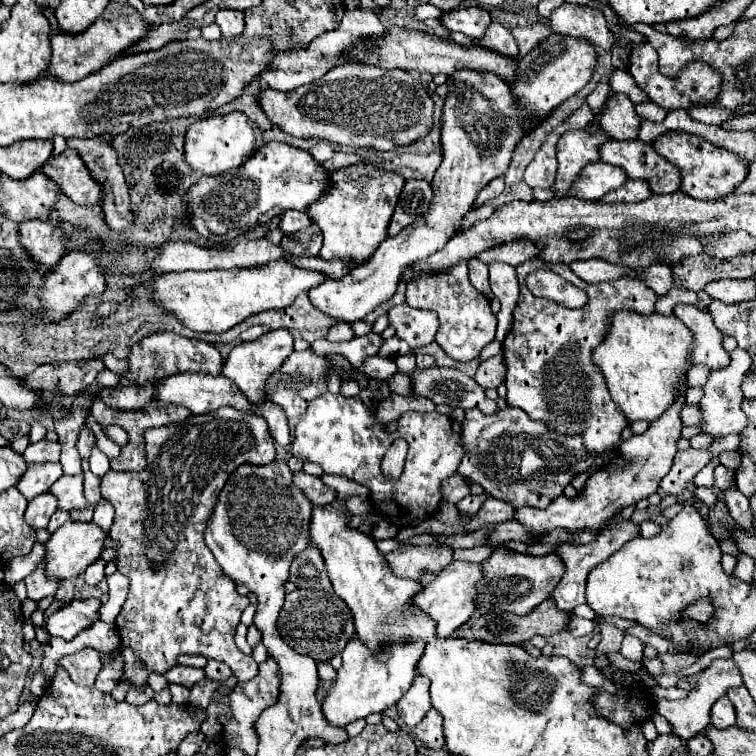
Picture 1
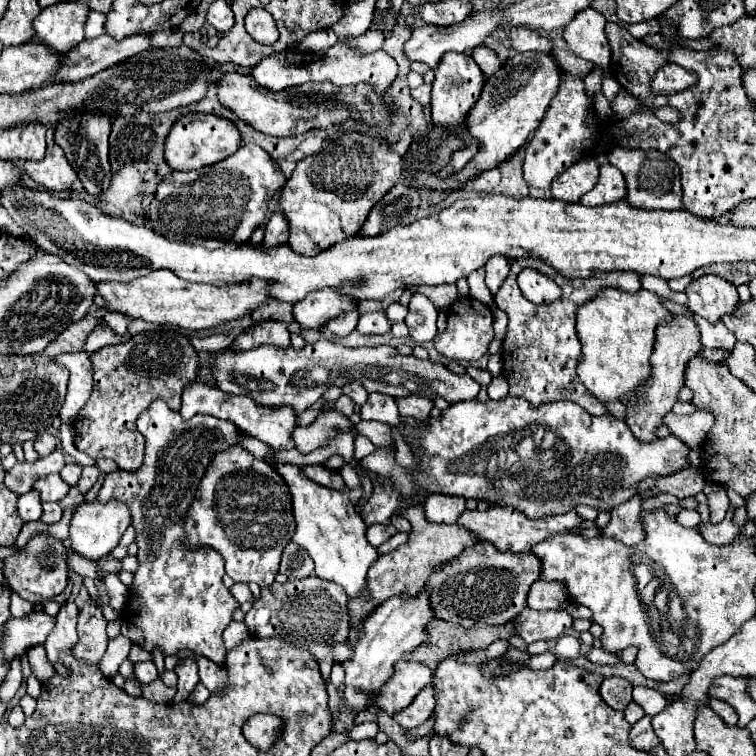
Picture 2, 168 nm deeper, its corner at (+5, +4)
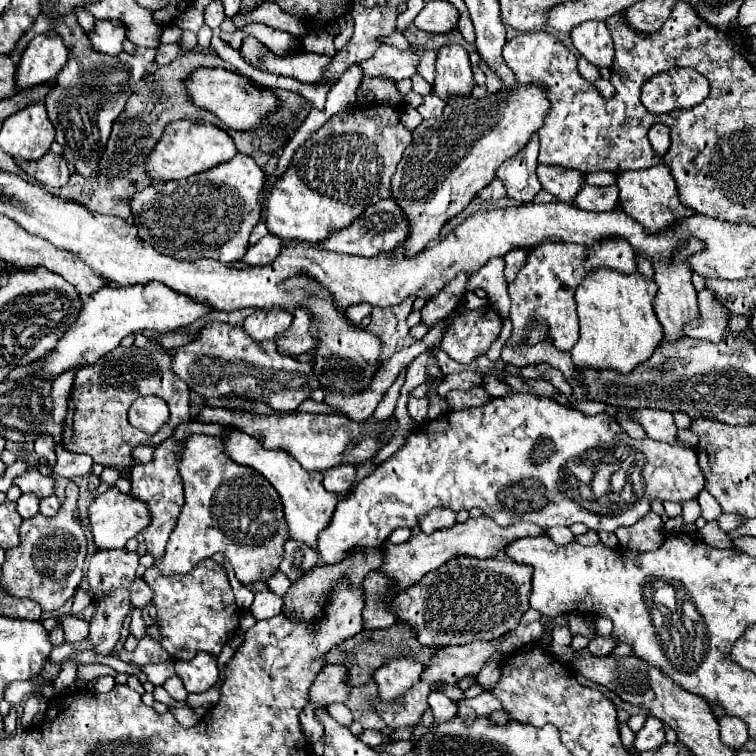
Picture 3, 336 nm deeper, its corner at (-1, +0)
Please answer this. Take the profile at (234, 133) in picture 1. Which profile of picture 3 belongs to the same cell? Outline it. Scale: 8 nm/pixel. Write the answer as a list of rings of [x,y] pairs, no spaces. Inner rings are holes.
[[[178,120],[172,122],[166,130],[156,148],[152,150],[152,156],[148,156],[148,172],[154,180],[180,180],[188,178],[192,174],[204,172],[206,168],[214,168],[218,164],[224,164],[232,160],[238,154],[234,140],[228,132],[222,128],[210,124],[210,122],[192,122],[192,120]]]

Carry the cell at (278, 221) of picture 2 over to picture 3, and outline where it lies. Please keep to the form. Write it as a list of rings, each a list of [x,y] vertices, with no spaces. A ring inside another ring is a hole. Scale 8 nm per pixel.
[[[266,234],[258,244],[248,248],[248,252],[244,256],[244,262],[246,264],[268,264],[268,262],[272,262],[280,254],[282,244],[284,242],[278,236]]]

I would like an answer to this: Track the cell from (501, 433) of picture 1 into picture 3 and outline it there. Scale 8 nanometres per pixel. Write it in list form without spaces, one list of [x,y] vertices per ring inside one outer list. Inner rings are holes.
[[[508,394],[504,398],[494,398],[480,408],[448,412],[442,418],[436,418],[424,428],[412,432],[396,454],[392,454],[368,478],[358,482],[352,494],[336,506],[332,524],[320,534],[318,556],[326,564],[336,564],[344,558],[344,552],[356,546],[382,546],[392,530],[418,526],[418,518],[436,506],[448,506],[454,510],[482,508],[484,514],[496,520],[500,526],[526,522],[528,518],[528,522],[534,522],[542,528],[572,526],[574,522],[582,522],[596,532],[614,532],[618,526],[628,526],[640,520],[648,512],[648,500],[658,498],[662,502],[684,502],[698,498],[702,488],[704,476],[700,472],[696,452],[690,448],[656,442],[652,438],[634,440],[610,414],[588,416],[578,410],[564,408],[550,398],[534,394]],[[536,448],[538,466],[534,466],[534,480],[526,482],[526,460],[532,460]],[[570,464],[588,464],[592,466],[594,474],[596,466],[602,466],[602,472],[610,472],[608,490],[600,496],[592,496],[592,504],[586,504],[584,498],[590,496],[582,494],[590,492],[582,490],[584,482],[580,482],[570,472]]]

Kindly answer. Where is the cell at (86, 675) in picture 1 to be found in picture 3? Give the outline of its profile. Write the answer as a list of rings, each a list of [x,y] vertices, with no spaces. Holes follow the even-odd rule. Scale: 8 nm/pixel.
[[[126,548],[120,550],[98,550],[90,562],[88,562],[88,586],[94,594],[94,606],[96,612],[90,620],[90,634],[86,640],[92,642],[92,652],[96,656],[110,656],[114,650],[114,644],[120,638],[120,628],[124,624],[126,614],[130,612],[130,586],[134,582],[134,574],[138,568],[138,554],[130,552]]]

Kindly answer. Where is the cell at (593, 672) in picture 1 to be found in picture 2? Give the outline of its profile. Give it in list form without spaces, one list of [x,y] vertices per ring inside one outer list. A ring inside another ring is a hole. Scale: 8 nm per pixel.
[[[608,678],[602,682],[600,696],[608,706],[616,710],[624,710],[632,700],[632,686],[622,678]]]

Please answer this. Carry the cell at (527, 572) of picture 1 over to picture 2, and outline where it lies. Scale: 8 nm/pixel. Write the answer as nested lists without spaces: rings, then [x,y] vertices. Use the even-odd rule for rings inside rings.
[[[488,542],[466,548],[460,556],[446,562],[428,578],[424,590],[430,594],[434,618],[454,624],[506,624],[526,608],[526,596],[540,576],[540,560],[532,552],[498,552]]]

